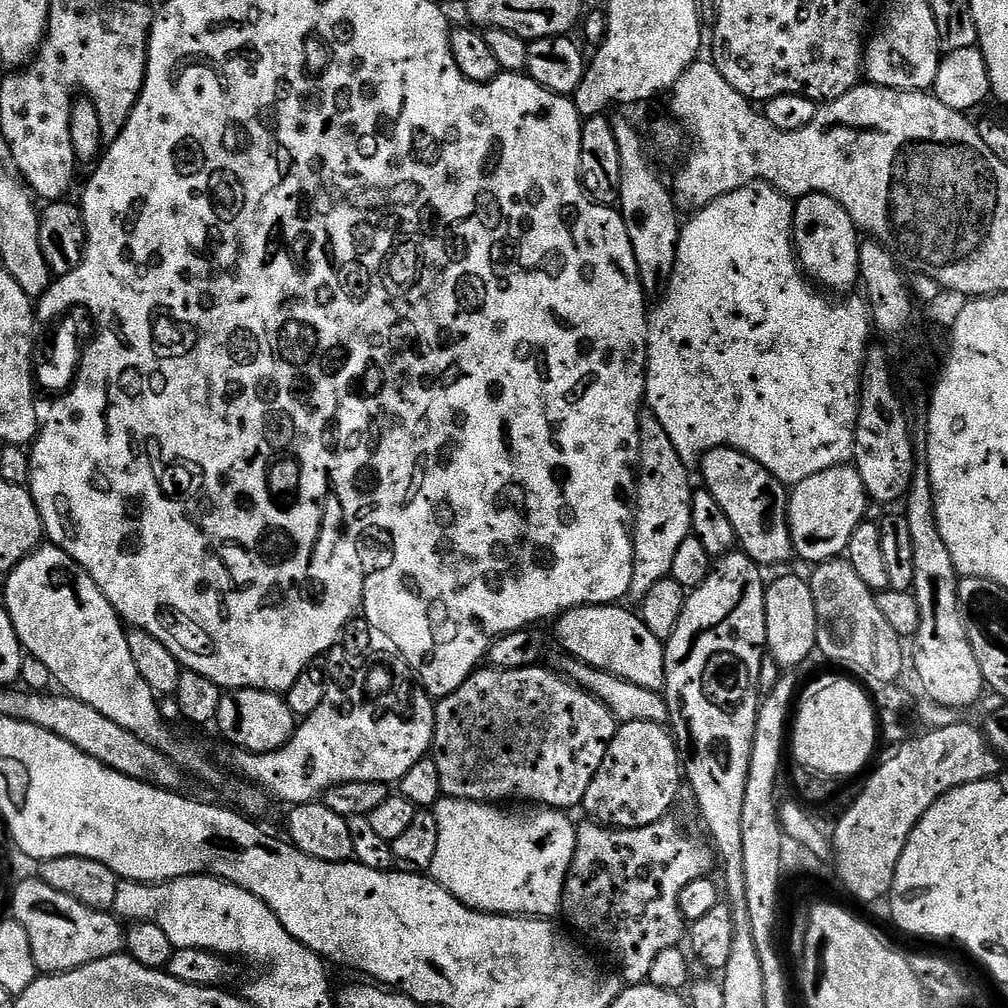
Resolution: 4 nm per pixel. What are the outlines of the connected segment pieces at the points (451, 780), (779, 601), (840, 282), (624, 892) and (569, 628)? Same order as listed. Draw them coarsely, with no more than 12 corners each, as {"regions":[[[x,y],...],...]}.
{"regions":[[[544,666],[435,705],[441,793],[583,805],[618,721]],[[811,583],[764,590],[767,655],[796,670],[816,646]],[[821,192],[794,204],[803,271],[825,289],[859,281],[862,240]],[[665,818],[576,829],[563,919],[643,984],[705,875]],[[571,608],[555,621],[579,663],[663,693],[664,644],[635,611]]]}

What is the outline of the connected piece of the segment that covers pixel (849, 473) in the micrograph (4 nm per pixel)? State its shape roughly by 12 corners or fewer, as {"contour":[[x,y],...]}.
{"contour":[[854,466],[810,474],[788,498],[793,553],[843,557],[865,523]]}

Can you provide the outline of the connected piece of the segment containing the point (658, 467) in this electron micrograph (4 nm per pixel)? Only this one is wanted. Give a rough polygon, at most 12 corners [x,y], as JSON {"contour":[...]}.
{"contour":[[640,413],[632,592],[669,579],[694,483]]}

